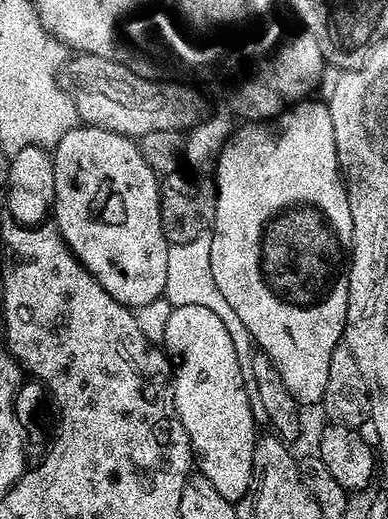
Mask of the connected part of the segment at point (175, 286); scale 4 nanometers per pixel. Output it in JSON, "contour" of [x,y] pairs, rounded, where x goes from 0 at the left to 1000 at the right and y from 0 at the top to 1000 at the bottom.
{"contour":[[[541,449],[500,459],[495,466],[469,472],[441,472],[433,486],[433,538],[425,545],[420,568],[446,592],[459,590],[528,590],[577,622],[598,657],[601,672],[608,674],[608,690],[619,703],[621,726],[629,732],[629,748],[637,753],[642,780],[649,782],[652,805],[662,819],[678,821],[693,815],[691,796],[680,788],[673,765],[662,750],[660,721],[652,719],[649,690],[660,676],[644,638],[613,611],[608,597],[598,597],[577,576],[546,532],[544,509],[546,459]]]}

